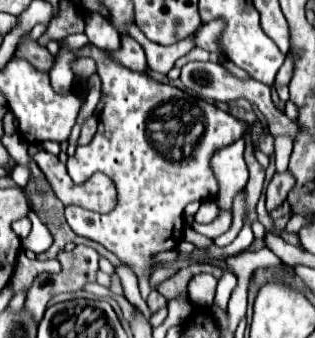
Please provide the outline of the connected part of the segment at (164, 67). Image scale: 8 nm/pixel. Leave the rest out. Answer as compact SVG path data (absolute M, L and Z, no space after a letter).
M127 22L127 24L125 24L125 32L127 32L131 38L135 38L135 40L141 44L141 48L145 50L149 70L151 70L151 72L159 72L159 74L167 74L179 58L183 58L185 54L189 54L189 52L195 48L195 44L193 44L195 32L189 34L185 40L179 40L177 44L171 44L171 46L161 46L161 44L157 44L157 42L151 42L151 40L137 28L135 22Z

